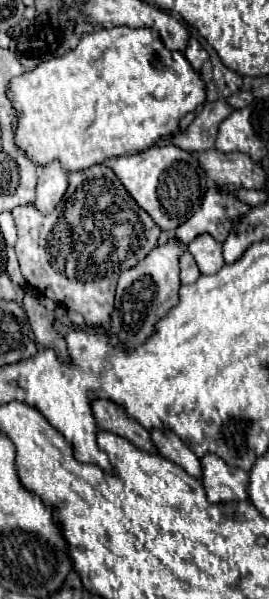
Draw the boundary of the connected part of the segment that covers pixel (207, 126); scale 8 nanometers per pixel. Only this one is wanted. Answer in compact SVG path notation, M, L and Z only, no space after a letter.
M223 100L207 102L207 104L203 104L203 110L197 114L197 118L189 124L189 128L185 132L163 136L163 138L159 138L159 142L175 144L175 146L179 146L179 148L183 148L187 152L209 150L209 148L215 146L219 124L231 112L233 112L233 108L227 106Z

